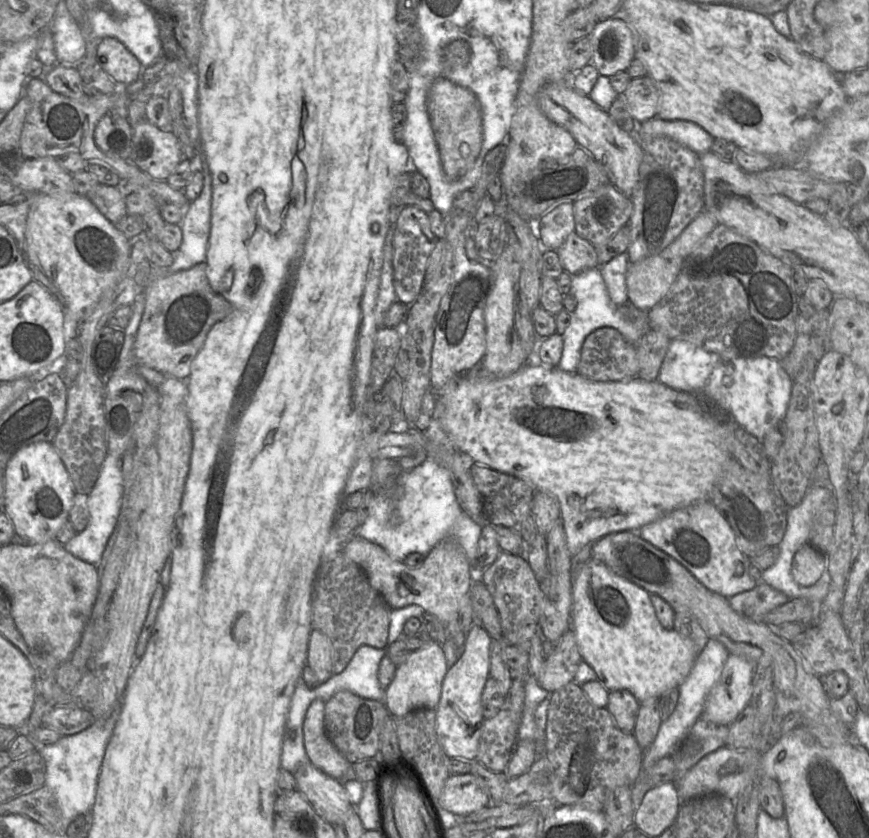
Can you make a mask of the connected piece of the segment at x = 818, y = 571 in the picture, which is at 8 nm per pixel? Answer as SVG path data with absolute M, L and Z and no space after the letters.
M812 544L801 546L794 555L791 574L801 586L812 586L827 568L827 560L822 552Z

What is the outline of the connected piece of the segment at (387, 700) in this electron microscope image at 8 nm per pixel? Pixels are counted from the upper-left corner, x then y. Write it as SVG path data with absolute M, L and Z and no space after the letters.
M433 639L424 641L418 650L409 654L403 664L397 666L393 681L385 689L384 703L389 713L393 717L402 717L419 708L435 710L447 670L447 661L441 645Z

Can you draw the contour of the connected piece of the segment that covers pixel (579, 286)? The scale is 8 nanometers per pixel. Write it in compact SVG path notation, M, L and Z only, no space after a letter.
M600 267L589 268L571 275L572 294L577 300L577 307L571 313L571 322L561 335L563 350L558 367L568 373L576 373L585 338L598 328L612 327L617 329L631 344L638 344L640 339L651 329L648 317L642 311L633 309L633 316L626 318L620 306L615 305L609 297Z

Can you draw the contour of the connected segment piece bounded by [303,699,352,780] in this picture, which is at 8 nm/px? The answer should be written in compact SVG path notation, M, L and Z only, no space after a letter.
M315 699L303 723L304 747L309 761L325 774L341 780L352 764L336 749L325 729L325 702Z

